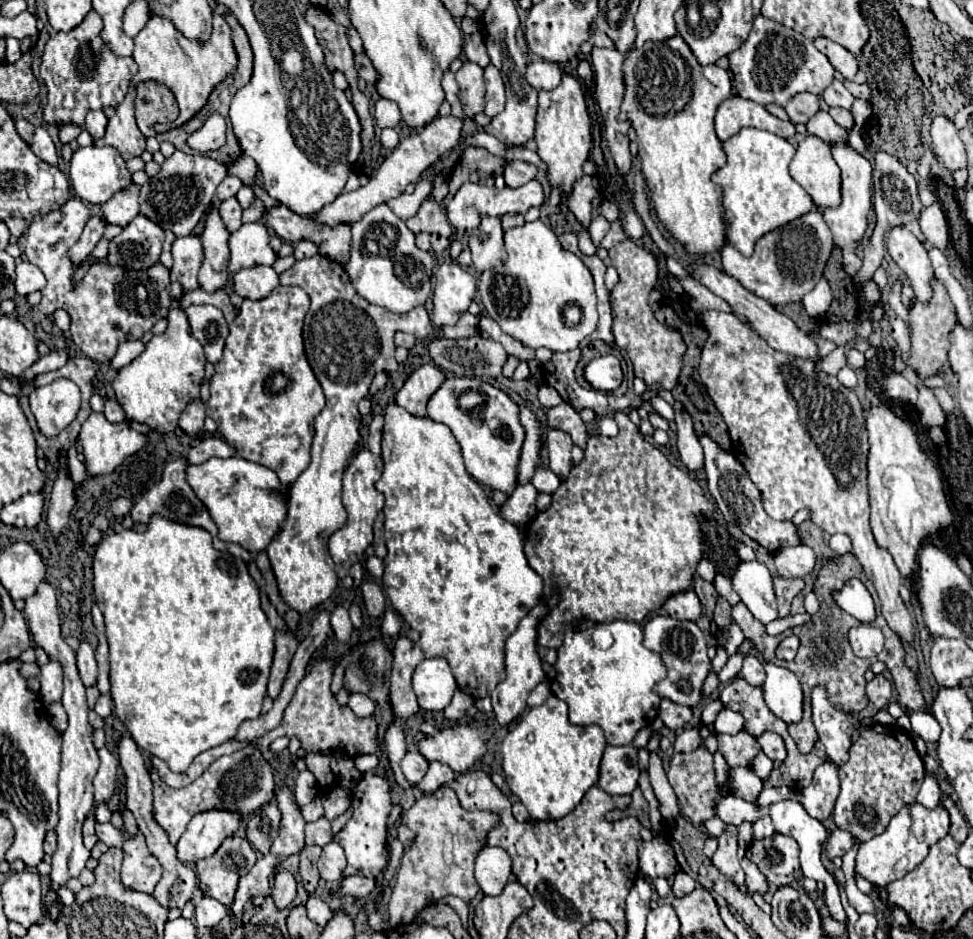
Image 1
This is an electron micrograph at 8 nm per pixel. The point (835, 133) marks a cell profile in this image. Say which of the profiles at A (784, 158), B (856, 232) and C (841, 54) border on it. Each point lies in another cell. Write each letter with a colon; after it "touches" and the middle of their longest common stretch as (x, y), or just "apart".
A: apart
B: touches (839, 144)
C: apart

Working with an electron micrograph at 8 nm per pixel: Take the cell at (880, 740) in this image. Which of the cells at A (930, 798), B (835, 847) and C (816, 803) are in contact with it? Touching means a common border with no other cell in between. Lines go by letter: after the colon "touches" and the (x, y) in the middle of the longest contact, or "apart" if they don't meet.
A: touches (920, 786)
B: touches (847, 830)
C: touches (839, 790)

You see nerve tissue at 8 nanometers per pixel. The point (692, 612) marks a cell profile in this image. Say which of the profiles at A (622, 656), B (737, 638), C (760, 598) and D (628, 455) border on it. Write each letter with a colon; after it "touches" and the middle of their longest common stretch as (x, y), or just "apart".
A: apart
B: apart
C: apart
D: touches (673, 595)

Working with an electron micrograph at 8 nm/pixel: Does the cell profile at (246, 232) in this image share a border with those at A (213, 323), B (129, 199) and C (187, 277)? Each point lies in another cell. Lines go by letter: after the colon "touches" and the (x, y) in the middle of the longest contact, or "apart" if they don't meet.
A: apart
B: apart
C: apart

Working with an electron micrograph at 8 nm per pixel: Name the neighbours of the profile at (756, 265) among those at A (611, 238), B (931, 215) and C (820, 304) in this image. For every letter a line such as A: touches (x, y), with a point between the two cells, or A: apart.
A: apart
B: apart
C: touches (811, 289)

